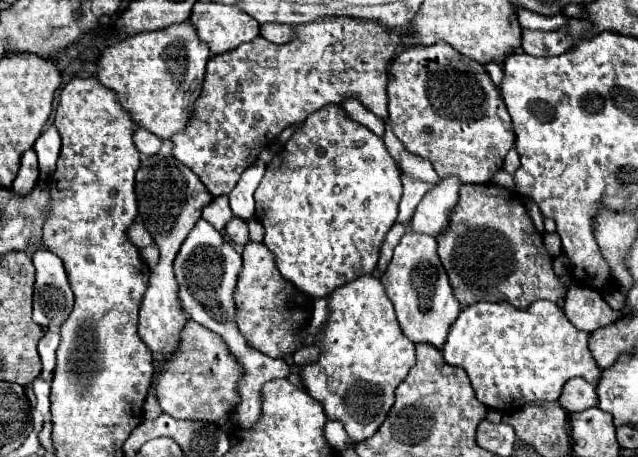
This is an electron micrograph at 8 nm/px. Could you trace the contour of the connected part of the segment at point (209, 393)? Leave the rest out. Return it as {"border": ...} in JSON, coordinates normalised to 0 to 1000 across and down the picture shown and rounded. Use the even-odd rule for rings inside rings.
{"border":[[[295,698],[285,720],[279,768],[273,768],[273,786],[260,786],[248,807],[238,851],[254,899],[266,912],[335,926],[357,943],[364,930],[361,899],[373,886],[373,821],[379,821],[379,812],[373,812],[373,794],[361,786],[361,768],[354,768],[348,742],[313,707]]]}

